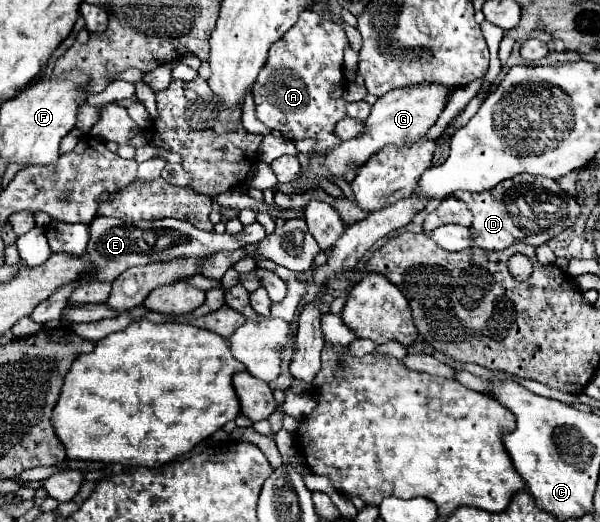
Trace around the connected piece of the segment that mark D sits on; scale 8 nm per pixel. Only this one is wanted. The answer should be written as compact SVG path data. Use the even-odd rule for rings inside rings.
M519 175L519 177L511 177L511 181L505 181L507 185L499 185L495 189L489 191L481 191L481 193L471 193L471 191L463 191L463 193L455 193L457 199L461 199L469 211L473 213L473 223L469 227L471 233L471 247L481 247L481 249L489 249L489 251L501 251L511 247L517 241L527 241L531 245L541 245L547 243L551 237L559 235L563 229L567 229L567 225L573 225L581 213L579 205L575 203L575 197L565 193L553 179L549 177L541 177L541 175Z

